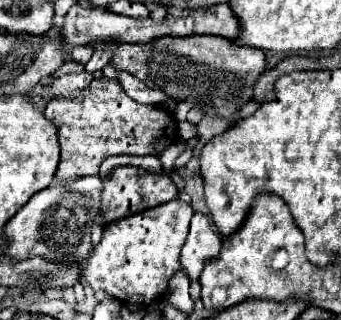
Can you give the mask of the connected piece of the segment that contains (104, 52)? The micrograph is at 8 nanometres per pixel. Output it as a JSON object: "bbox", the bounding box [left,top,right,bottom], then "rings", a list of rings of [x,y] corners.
{"bbox":[85,45,115,73],"rings":[[[103,45],[101,49],[95,49],[95,53],[93,53],[93,57],[89,59],[89,63],[85,65],[85,71],[89,71],[89,73],[95,73],[95,71],[101,71],[109,61],[111,61],[111,57],[115,55],[115,49],[111,49],[109,45]]]}

